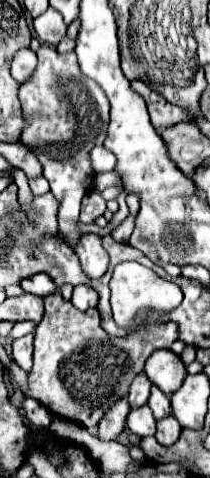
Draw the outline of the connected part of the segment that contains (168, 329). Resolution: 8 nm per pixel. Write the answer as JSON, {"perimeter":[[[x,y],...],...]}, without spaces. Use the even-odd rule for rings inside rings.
{"perimeter":[[[58,291],[48,295],[44,305],[46,313],[36,327],[34,365],[28,373],[24,395],[38,399],[54,415],[70,419],[86,429],[96,429],[102,415],[118,399],[128,395],[130,383],[144,371],[144,363],[150,353],[158,349],[170,349],[170,345],[178,339],[178,325],[174,321],[142,323],[124,337],[112,337],[100,327],[97,308],[78,311],[70,301],[64,301]],[[84,351],[88,375],[64,375],[74,369],[74,357],[76,363],[82,363]]]}

